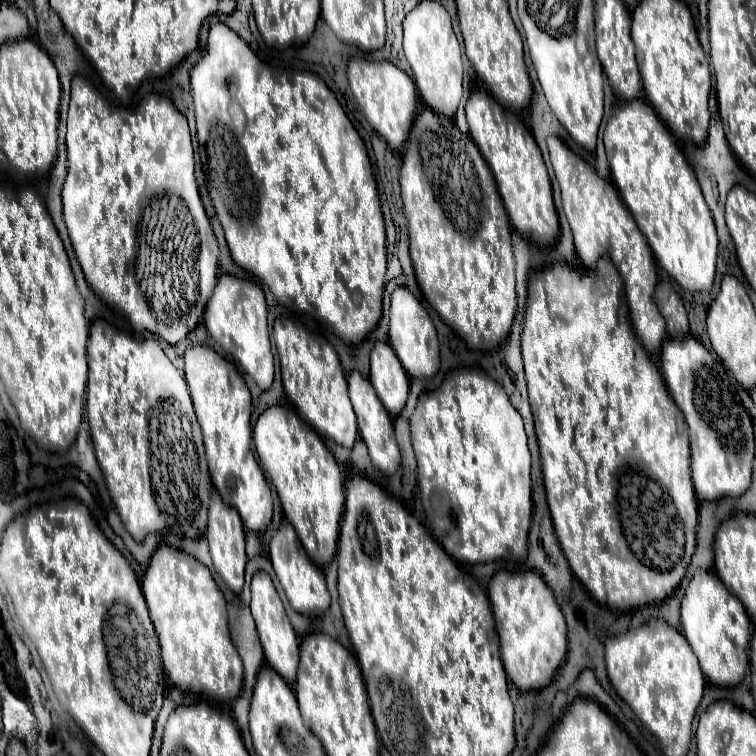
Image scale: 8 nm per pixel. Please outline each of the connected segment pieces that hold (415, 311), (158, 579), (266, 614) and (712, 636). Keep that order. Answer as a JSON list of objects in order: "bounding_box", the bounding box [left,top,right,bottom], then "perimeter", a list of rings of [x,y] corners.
[{"bounding_box":[389,287,439,379],"perimeter":[[[397,287],[391,295],[389,343],[411,377],[419,377],[419,379],[433,377],[439,371],[439,341],[437,341],[435,325],[427,315],[425,307],[421,305],[421,301],[407,287]]]},{"bounding_box":[141,545,243,701],"perimeter":[[[159,545],[143,575],[141,587],[169,679],[183,691],[233,701],[241,691],[243,665],[229,635],[225,597],[213,581],[209,569],[185,551]]]},{"bounding_box":[251,571,299,683],"perimeter":[[[257,571],[253,575],[253,581],[251,581],[251,613],[253,613],[253,619],[257,623],[257,631],[261,637],[261,645],[265,651],[267,665],[271,665],[287,683],[293,683],[295,673],[297,673],[297,665],[299,665],[299,643],[297,643],[295,631],[289,623],[289,617],[285,613],[285,607],[279,599],[279,593],[277,593],[269,573],[265,573],[265,571]]]},{"bounding_box":[681,569,751,687],"perimeter":[[[697,569],[681,601],[681,631],[699,657],[701,671],[709,683],[719,687],[735,687],[743,681],[749,665],[749,627],[751,621],[743,609],[743,603],[731,591],[727,591],[723,581],[719,581],[713,571]]]}]

